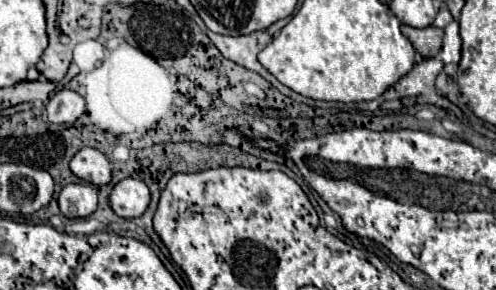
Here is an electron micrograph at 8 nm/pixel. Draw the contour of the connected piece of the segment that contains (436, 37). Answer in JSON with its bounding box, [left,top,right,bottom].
[401,25,443,57]

